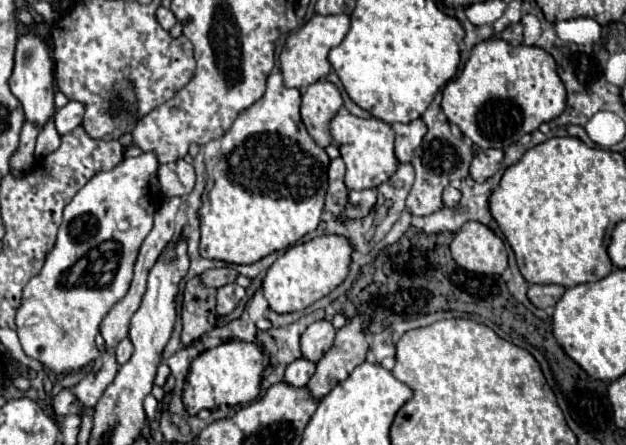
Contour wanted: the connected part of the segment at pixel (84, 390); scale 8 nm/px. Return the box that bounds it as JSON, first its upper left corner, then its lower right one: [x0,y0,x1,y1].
[73,351,121,407]

